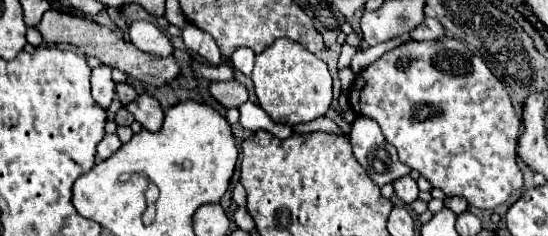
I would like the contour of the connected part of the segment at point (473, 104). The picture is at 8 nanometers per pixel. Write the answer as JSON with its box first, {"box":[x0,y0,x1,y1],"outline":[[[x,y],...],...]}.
{"box":[348,36,522,210],"outline":[[[442,36],[438,40],[428,40],[428,42],[426,40],[424,42],[408,40],[400,46],[396,46],[394,50],[388,50],[386,54],[382,54],[382,58],[378,58],[368,68],[364,68],[360,74],[356,74],[356,78],[348,90],[348,100],[350,100],[350,108],[354,110],[356,116],[368,116],[380,124],[386,140],[398,150],[398,158],[402,164],[418,170],[432,184],[432,188],[440,188],[446,196],[466,198],[470,206],[484,210],[484,208],[496,208],[496,206],[504,204],[516,190],[522,190],[522,172],[516,164],[516,144],[518,144],[518,136],[520,136],[518,134],[520,120],[516,118],[510,96],[504,90],[504,86],[500,84],[500,80],[490,72],[490,68],[484,64],[484,60],[478,58],[464,42],[460,42],[456,38],[448,38],[448,36]]]}

